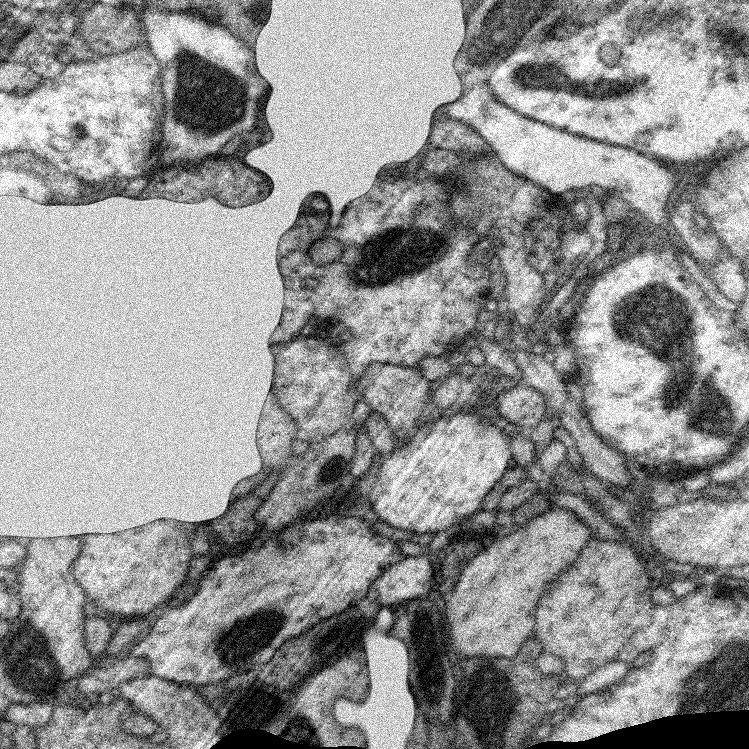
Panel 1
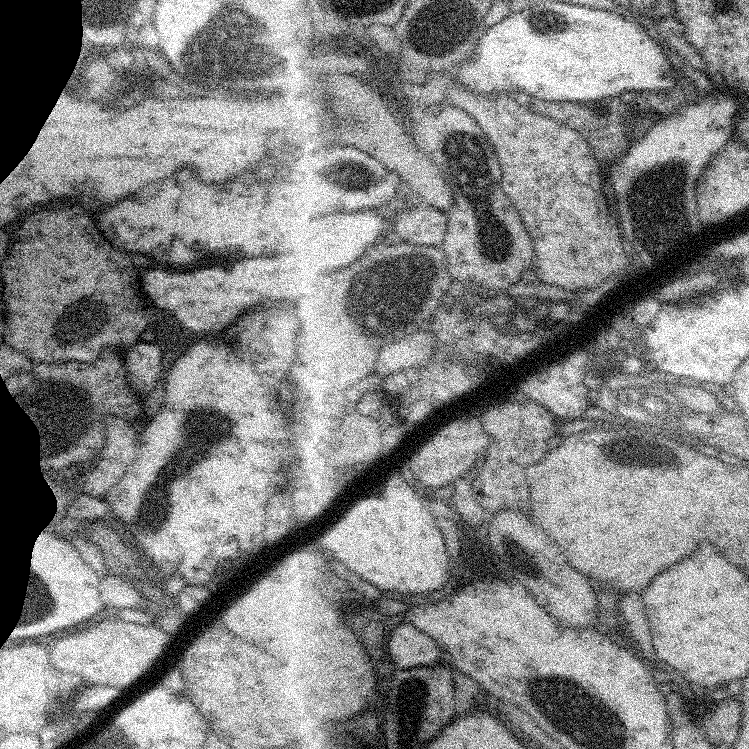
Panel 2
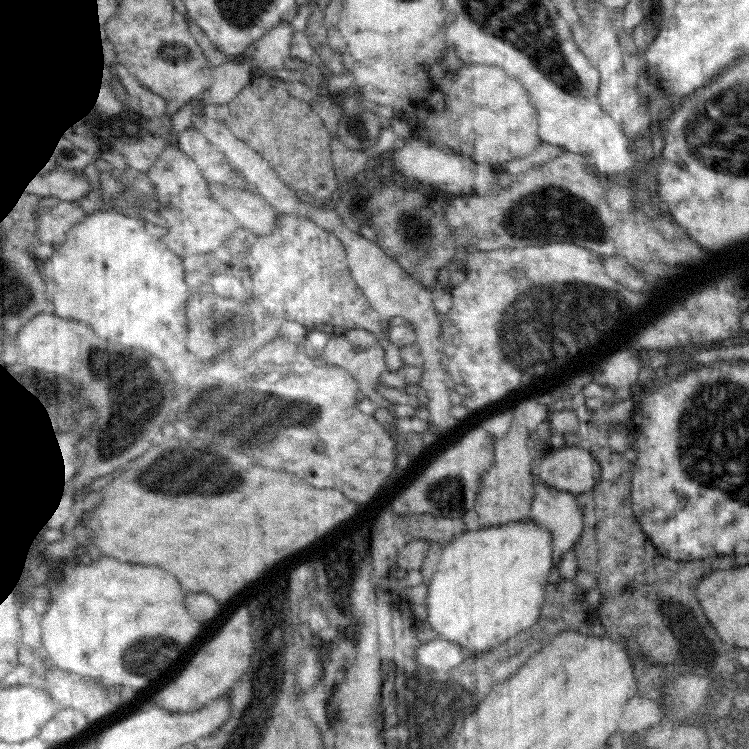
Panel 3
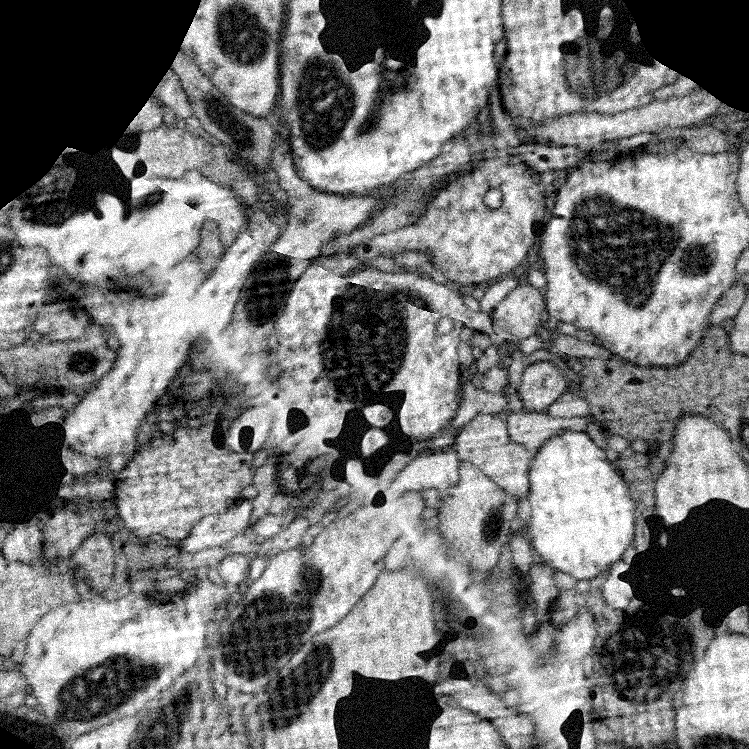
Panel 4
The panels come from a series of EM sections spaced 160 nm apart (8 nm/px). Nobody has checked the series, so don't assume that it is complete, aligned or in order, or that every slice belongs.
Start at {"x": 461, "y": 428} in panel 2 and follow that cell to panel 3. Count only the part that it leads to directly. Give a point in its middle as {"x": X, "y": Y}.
{"x": 506, "y": 490}

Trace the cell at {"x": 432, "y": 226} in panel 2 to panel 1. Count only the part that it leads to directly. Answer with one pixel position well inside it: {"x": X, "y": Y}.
{"x": 448, "y": 134}

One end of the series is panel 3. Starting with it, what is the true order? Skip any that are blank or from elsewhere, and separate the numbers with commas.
3, 4, 1, 2

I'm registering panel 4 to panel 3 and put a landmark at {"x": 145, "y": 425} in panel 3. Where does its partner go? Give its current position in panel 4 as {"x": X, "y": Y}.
{"x": 225, "y": 713}

